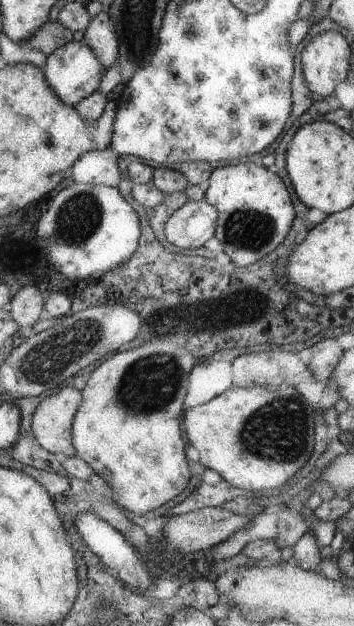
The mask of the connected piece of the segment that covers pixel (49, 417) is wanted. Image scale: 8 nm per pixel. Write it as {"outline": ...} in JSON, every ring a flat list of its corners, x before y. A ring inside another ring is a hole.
{"outline":[[72,386,51,392,38,404,30,425,37,442,45,450,54,455,76,456,72,422,81,401,81,391]]}

